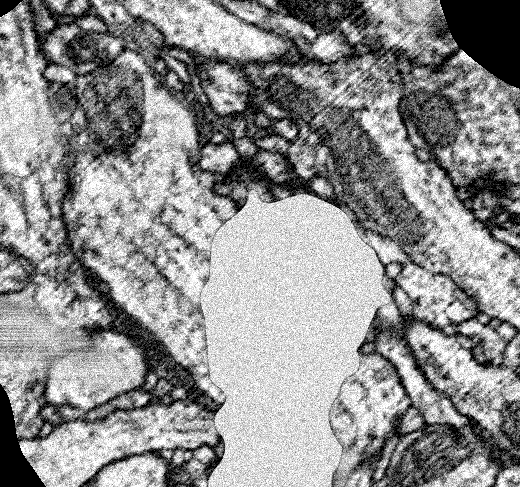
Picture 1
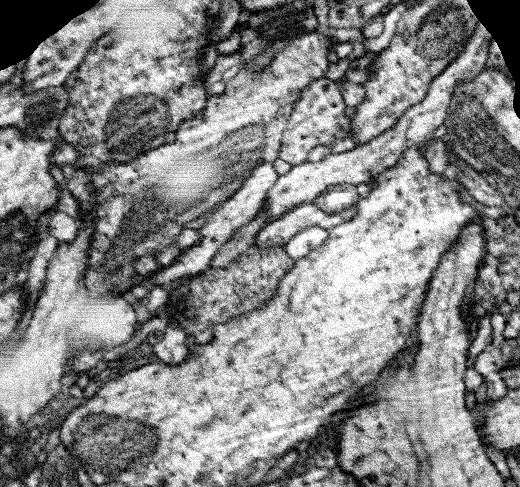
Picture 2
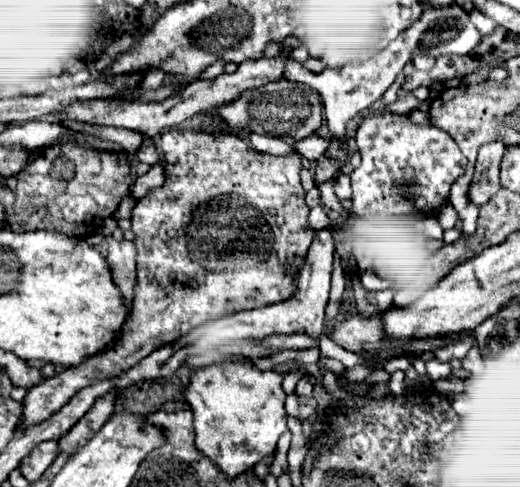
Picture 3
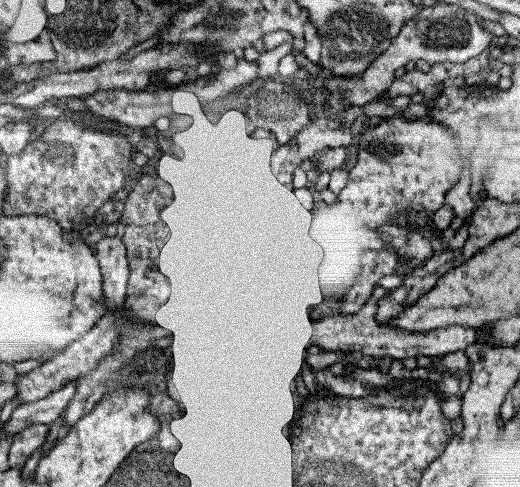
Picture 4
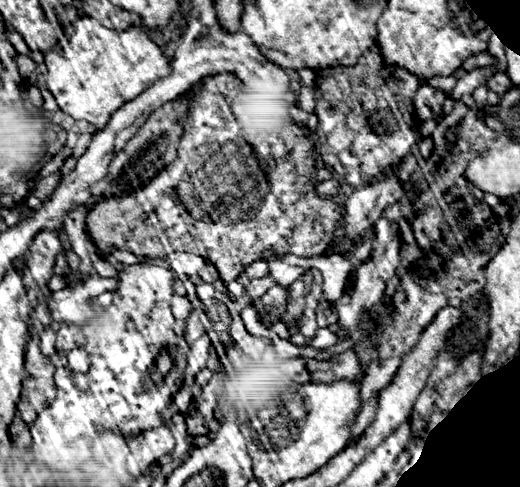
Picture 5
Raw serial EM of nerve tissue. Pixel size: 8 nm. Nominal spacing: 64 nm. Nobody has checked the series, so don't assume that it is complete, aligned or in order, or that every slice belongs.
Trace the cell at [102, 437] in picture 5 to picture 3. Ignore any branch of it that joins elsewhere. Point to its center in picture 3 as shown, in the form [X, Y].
[486, 182]

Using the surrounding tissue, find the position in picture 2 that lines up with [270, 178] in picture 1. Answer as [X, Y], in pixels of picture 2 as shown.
[193, 286]

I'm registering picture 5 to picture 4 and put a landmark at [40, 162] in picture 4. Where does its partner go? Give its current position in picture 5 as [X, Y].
[393, 98]

